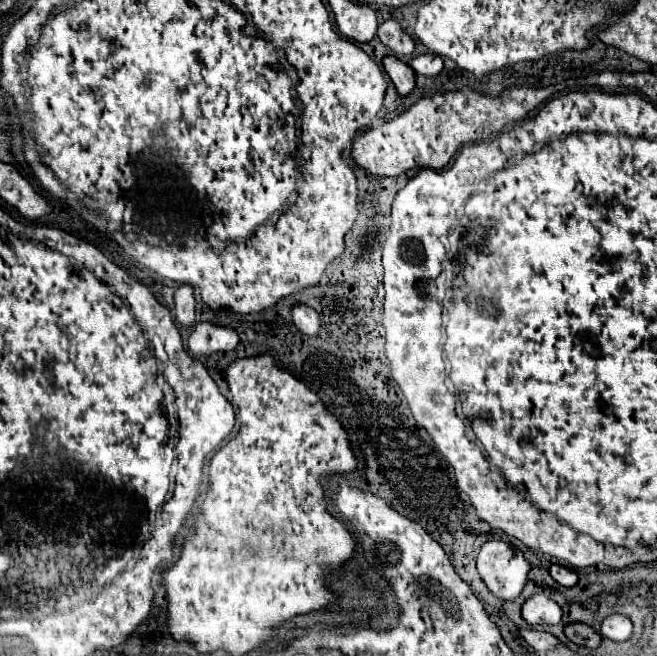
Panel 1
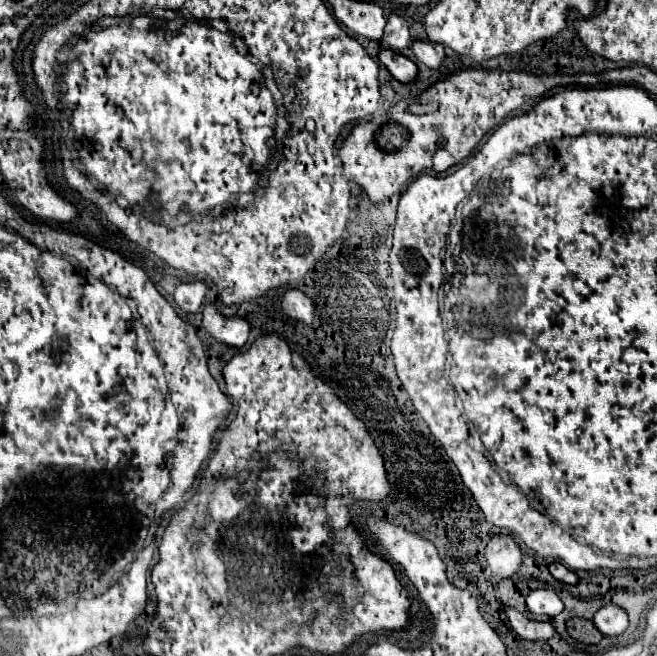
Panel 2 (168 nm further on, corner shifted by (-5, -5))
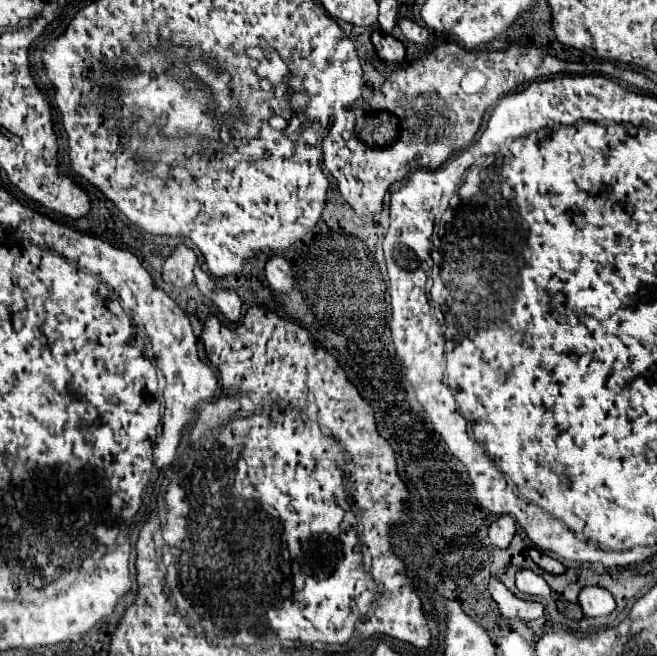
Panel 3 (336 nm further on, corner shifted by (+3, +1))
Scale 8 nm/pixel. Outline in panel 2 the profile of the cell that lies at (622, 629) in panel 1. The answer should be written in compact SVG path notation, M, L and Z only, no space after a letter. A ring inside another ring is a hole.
M608 604L594 614L594 624L604 636L618 636L628 628L628 616L620 606Z

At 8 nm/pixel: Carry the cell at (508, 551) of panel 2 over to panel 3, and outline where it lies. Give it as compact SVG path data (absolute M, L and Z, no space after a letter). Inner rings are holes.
M502 516L498 518L492 526L490 526L490 532L488 532L488 538L490 538L490 544L494 548L508 548L512 538L516 534L516 526L514 526L514 520L510 516Z

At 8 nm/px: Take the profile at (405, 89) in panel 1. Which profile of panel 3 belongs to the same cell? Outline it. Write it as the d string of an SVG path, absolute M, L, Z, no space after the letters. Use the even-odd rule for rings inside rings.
M376 30L372 34L372 44L380 56L380 60L388 62L388 64L400 64L404 60L404 44L400 40L396 40L390 34L384 34L380 30Z

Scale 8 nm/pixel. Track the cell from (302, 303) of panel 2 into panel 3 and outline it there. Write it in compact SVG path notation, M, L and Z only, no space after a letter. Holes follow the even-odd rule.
M274 256L272 260L266 262L266 278L274 292L278 294L292 292L292 284L294 284L292 270L290 270L290 264L282 256Z

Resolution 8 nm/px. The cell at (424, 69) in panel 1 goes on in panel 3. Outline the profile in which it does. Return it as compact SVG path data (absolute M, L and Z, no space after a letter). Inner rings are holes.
M406 18L400 20L398 26L400 26L400 30L402 30L402 34L404 34L404 38L408 42L412 42L412 44L426 44L426 40L428 40L428 28L422 28L416 22L406 20Z

